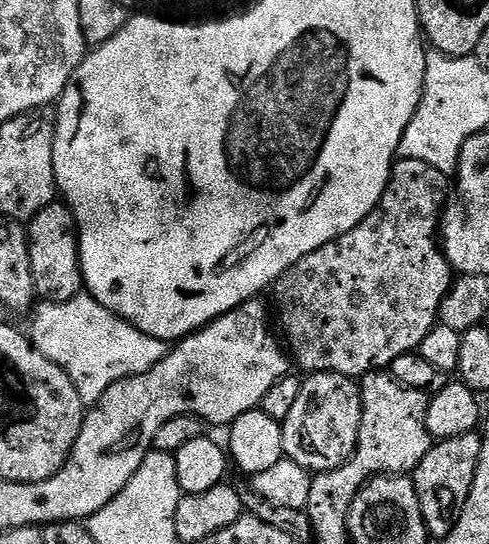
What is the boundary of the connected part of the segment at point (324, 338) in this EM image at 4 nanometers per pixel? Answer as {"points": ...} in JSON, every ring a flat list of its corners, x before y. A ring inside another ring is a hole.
{"points":[[399,158,388,173,373,212,357,228,293,264,275,283,282,341,294,365,296,362,308,375,340,374,363,380,374,370,386,371,397,356,418,351,421,340,439,322,439,309,451,290,453,271,439,239,441,206,439,210,435,190,423,179,423,173,422,162]]}

